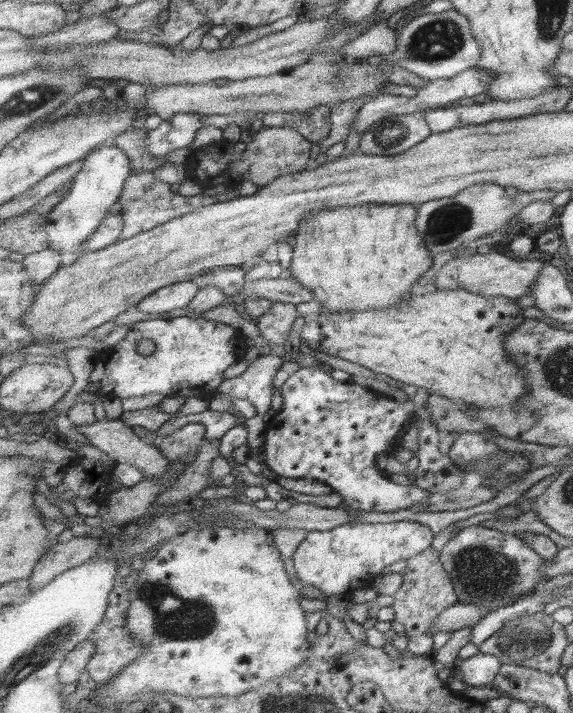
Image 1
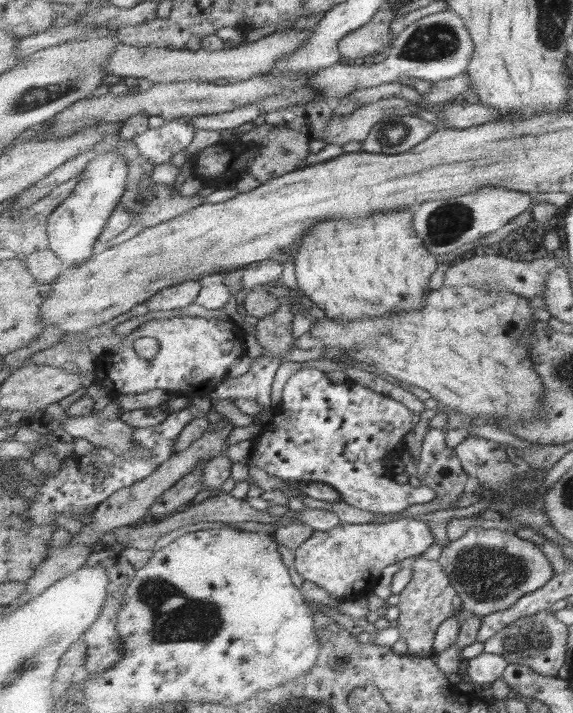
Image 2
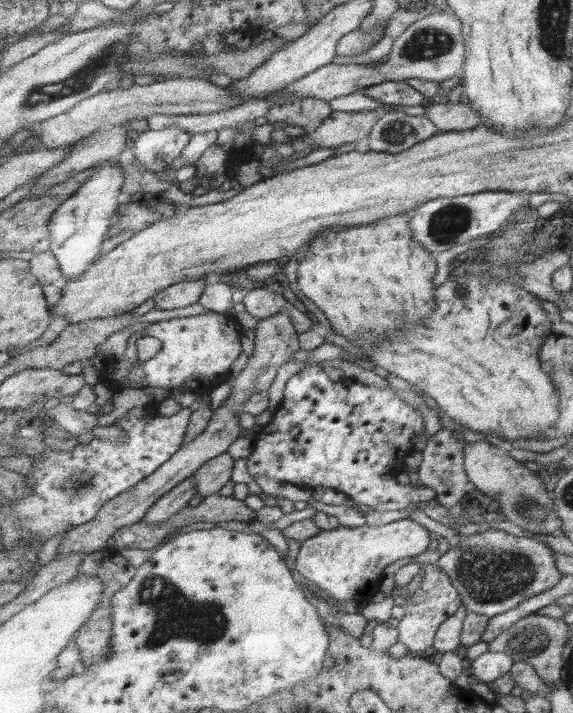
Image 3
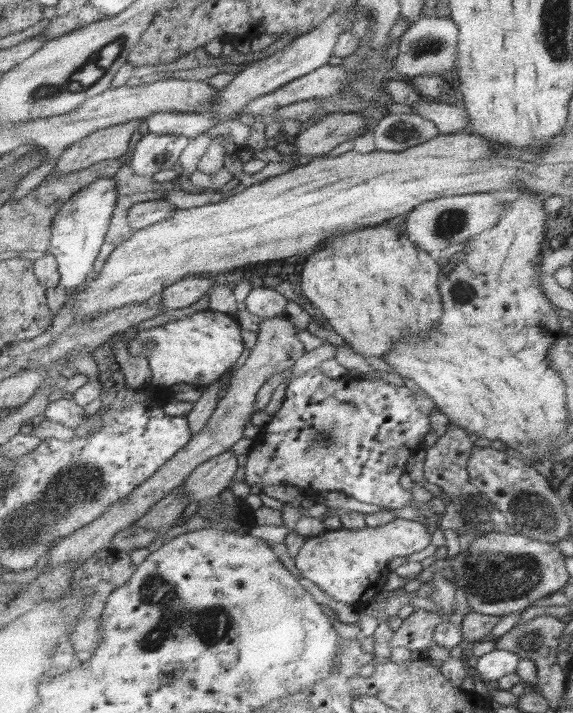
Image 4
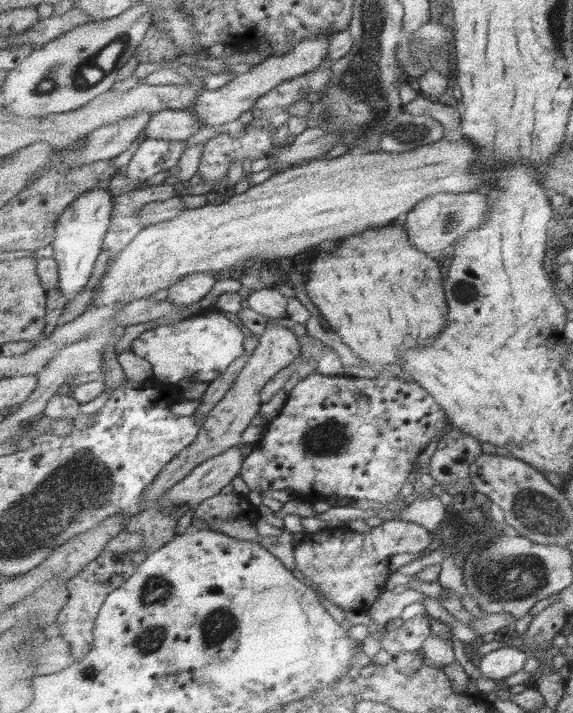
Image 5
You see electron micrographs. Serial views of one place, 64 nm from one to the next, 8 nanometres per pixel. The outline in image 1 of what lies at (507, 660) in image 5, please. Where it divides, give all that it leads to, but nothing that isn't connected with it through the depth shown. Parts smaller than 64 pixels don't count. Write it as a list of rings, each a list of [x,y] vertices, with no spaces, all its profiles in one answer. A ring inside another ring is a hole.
[[[479,653],[464,659],[459,670],[462,672],[464,684],[483,687],[490,686],[499,676],[504,662],[492,654]]]

